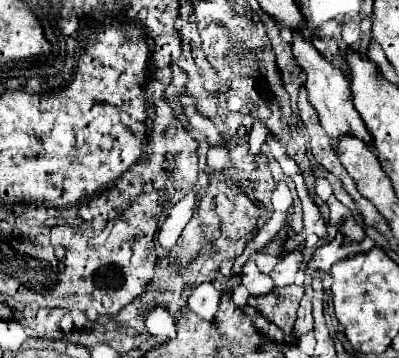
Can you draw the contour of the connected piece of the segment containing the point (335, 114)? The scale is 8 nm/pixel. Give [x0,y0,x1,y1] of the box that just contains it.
[291,31,371,143]

